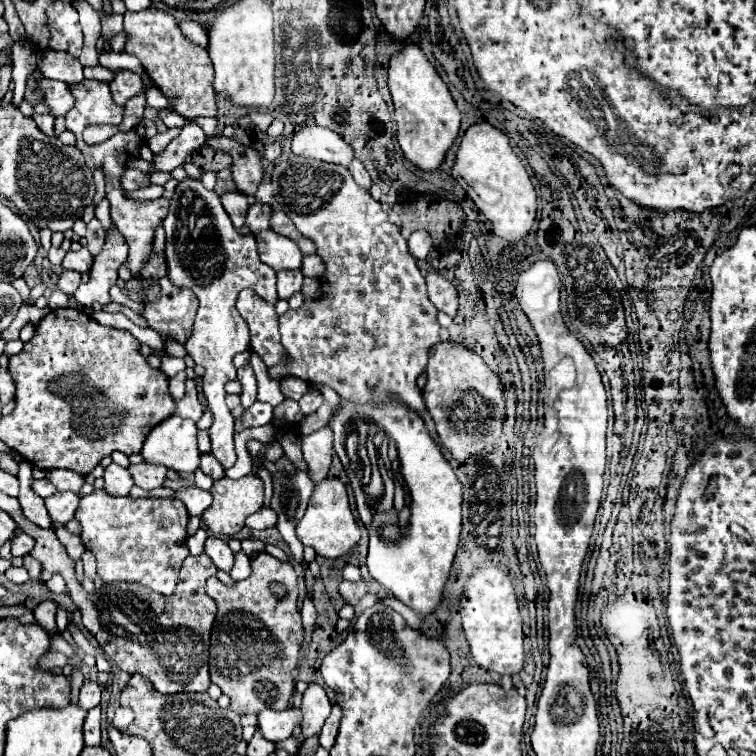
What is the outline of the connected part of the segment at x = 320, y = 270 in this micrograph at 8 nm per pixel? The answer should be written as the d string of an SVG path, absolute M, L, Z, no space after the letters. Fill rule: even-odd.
M304 254L302 258L302 274L304 276L312 276L312 278L318 278L320 274L324 274L324 262L320 260L320 256L316 254Z

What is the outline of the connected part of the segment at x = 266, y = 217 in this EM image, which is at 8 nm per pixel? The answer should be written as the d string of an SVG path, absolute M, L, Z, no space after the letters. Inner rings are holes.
M252 204L248 214L246 214L246 228L250 232L260 232L270 228L270 216L272 216L272 206L266 204Z

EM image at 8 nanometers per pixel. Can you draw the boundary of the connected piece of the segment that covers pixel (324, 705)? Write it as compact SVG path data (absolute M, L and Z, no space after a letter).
M308 684L302 694L302 738L310 738L320 732L324 720L330 716L332 704L320 684Z

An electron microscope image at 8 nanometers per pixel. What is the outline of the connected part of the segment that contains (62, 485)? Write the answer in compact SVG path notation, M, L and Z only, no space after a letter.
M66 469L48 470L46 478L54 484L58 491L72 491L76 494L79 494L81 486L85 483L84 476Z

